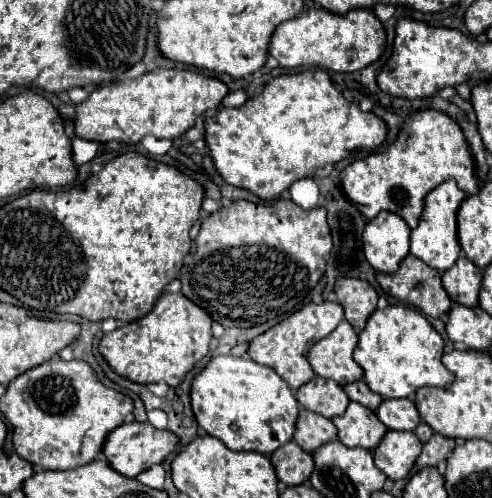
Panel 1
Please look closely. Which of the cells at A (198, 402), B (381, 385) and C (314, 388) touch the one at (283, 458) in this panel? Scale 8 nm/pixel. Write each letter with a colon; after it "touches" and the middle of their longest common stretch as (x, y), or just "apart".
A: touches (281, 445)
B: apart
C: apart

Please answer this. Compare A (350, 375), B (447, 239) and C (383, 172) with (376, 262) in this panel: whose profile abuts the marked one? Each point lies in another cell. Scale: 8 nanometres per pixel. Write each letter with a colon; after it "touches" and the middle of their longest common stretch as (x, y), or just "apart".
A: apart
B: touches (409, 241)
C: touches (393, 213)

